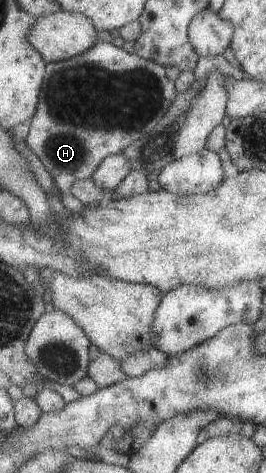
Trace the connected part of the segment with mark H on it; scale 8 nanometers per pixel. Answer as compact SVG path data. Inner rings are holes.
M98 41L87 53L47 63L38 111L31 120L26 143L53 178L60 197L64 197L64 208L77 214L84 209L83 203L73 196L71 186L79 180L93 178L94 171L107 158L120 154L130 143L153 131L170 110L178 93L175 81L166 77L164 65L144 59L138 53L126 53L111 43Z

